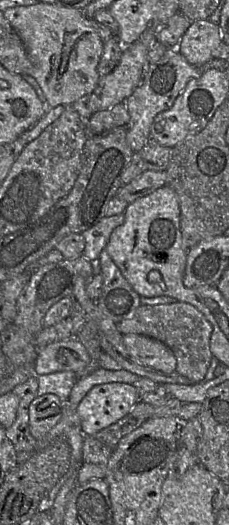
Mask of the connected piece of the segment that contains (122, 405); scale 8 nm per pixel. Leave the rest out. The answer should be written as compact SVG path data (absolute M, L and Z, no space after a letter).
M105 383L94 386L81 400L77 413L85 437L118 422L138 403L139 394L132 384Z

